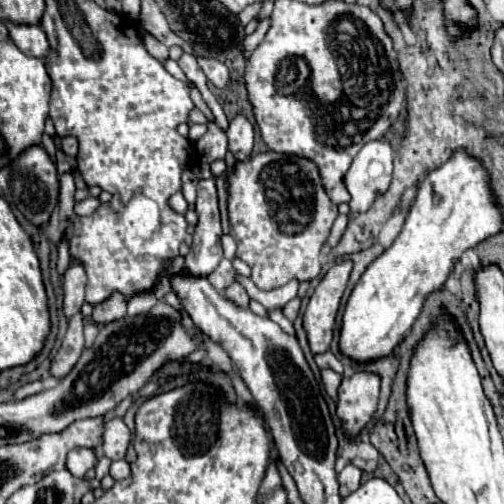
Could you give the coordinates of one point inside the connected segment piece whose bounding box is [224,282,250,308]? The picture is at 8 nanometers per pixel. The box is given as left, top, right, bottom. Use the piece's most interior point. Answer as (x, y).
(236, 293)

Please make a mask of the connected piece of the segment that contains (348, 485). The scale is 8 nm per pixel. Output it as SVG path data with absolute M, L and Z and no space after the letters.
M348 464L340 474L338 474L338 482L340 482L340 496L348 496L354 490L358 490L360 486L360 478L362 478L362 470Z

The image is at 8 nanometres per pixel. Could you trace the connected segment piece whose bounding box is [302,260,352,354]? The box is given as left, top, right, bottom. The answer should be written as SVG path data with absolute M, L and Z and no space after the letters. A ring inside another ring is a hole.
M350 260L334 264L326 272L326 276L320 280L314 294L308 300L302 326L304 326L312 354L320 354L330 348L332 334L334 334L334 320L338 314L340 298L348 284L350 270L352 270Z

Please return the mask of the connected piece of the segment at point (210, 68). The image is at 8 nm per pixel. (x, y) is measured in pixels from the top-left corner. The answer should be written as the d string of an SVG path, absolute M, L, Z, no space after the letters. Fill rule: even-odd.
M198 58L198 64L204 70L208 82L212 82L216 88L224 88L228 84L230 74L228 74L228 68L224 62L214 60L214 58Z

